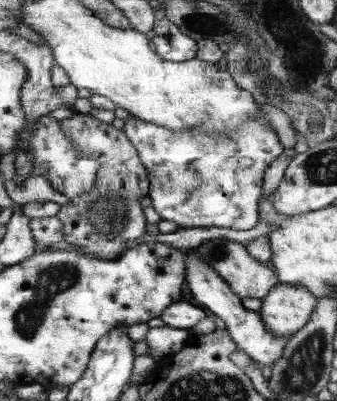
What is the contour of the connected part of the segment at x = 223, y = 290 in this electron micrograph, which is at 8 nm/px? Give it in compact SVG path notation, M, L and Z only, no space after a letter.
M195 250L184 251L184 253L187 265L185 280L188 281L192 297L204 307L209 316L219 317L226 323L225 330L234 340L238 351L243 351L256 365L260 363L266 367L273 367L273 363L285 354L285 347L291 340L291 335L275 336L265 326L258 312L242 307L241 298L230 289L230 286L219 277L214 269L195 253Z

